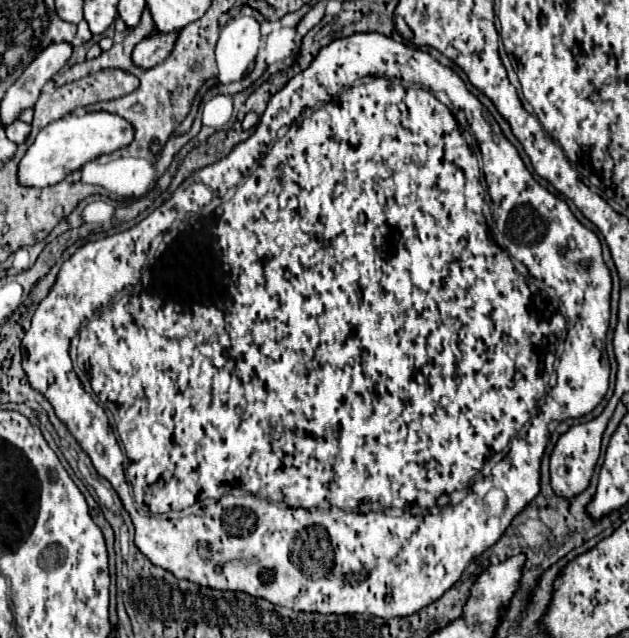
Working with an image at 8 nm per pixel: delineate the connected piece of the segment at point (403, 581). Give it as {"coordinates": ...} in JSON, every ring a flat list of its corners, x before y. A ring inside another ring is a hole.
{"coordinates":[[366,32,366,34,352,34,352,36,348,36,348,38,338,38,338,40,334,40,334,42,332,42,332,44,328,44,328,46,324,46,324,48,322,48,322,50,320,50,320,52,318,52,318,56,316,56,316,58,314,58,314,60,312,60,312,64,310,64,310,66,308,66,308,68,306,68,306,70,302,70,302,72,300,72,300,74,296,74,296,76,294,76,294,78,292,78,292,80,290,80,290,82,288,82,288,84,286,84,286,86,284,86,284,88,282,88,282,90,280,90,280,92,276,92,276,94,274,94,274,96,272,96,272,98,270,98,270,102,268,102,268,106,266,106,266,110,264,110,264,114,262,114,262,116,260,116,260,122,258,122,258,124,256,124,256,130,254,130,254,132,252,132,252,136,250,136,250,138,248,138,248,140,244,140,244,142,240,142,240,144,236,144,236,146,234,146,234,148,232,148,232,152,230,152,230,154,228,154,228,156,226,156,226,158,222,158,222,160,218,160,218,162,214,162,214,164,210,164,210,166,206,166,206,168,202,168,202,170,198,170,198,172,196,172,196,174,194,174,194,176,198,176,198,178,196,178,196,182,194,182,194,184,192,184,192,188,180,188,180,190,176,190,176,192,174,192,174,194,172,194,172,196,170,196,170,200,166,200,166,202,164,202,164,204,162,204,162,206,158,206,158,208,156,208,156,210,154,210,154,212,152,212,152,214,148,214,148,216,146,216,146,218,144,218,144,220,142,220,142,222,140,222,140,224,136,224,136,226,134,226,134,228,130,228,130,230,124,230,124,232,120,232,120,234,114,234,114,236,106,236,106,238,100,238,100,240,94,240,94,242,86,242,86,244,84,244,84,246,82,246,82,248,78,248,78,250,76,250,76,252,74,252,74,254,72,254,72,256,70,256,70,258,68,258,68,260,66,260,66,262,62,262,62,266,60,266,60,272,58,272,58,278,56,278,56,282,54,282,54,286,52,286,52,288,50,288,50,292,48,292,48,296,46,296,46,298,44,298,44,300,42,300,42,302,40,302,40,304,38,304,38,308,36,308,36,312,34,312,34,318,32,318,32,326,30,326,30,330,28,330,28,332,26,332,26,336,24,336,24,340,22,340,22,348,24,348,24,354,22,354,22,368,24,368,24,372,26,372,26,376,28,376,28,382,30,382,30,386,32,386,32,388,34,388,34,390,38,390,38,392,42,392,42,394,44,394,44,398,46,398,46,400,48,400,48,402,50,402,50,404,52,404,52,408,54,408,54,412,56,412,56,416,58,416,58,418,60,418,60,420,62,420,62,422,64,422,64,424,66,424,66,426,68,426,68,430,70,430,70,432,72,432,72,436,74,436,74,438,76,438,76,440,78,440,78,444,80,444,80,446,82,446,82,448,84,448,84,452,86,452,86,454,88,454,88,456,90,456,90,460,92,460,92,464,94,464,94,468,96,468,96,472,98,472,98,474,100,474,100,476,104,476,104,478,106,478,106,480,108,480,108,482,110,482,110,484,112,484,112,488,114,488,114,490,116,490,116,492,118,492,118,494,120,494,120,500,122,500,122,504,124,504,124,508,126,508,126,510,128,510,128,514,130,514,130,518,132,518,132,522,134,522,134,528,136,528,136,546,138,546,138,548,140,548,140,552,142,552,142,554,144,554,144,556,146,556,146,558,148,558,148,560,150,560,150,562,152,562,152,564,154,564,154,566,160,566,160,568,164,568,164,570,168,570,168,572,172,572,172,574,174,574,174,576,176,576,176,578,184,578,184,580,190,580,190,582,194,582,194,584,200,584,200,586,210,586,210,588,218,588,218,590,234,590,234,592,246,592,246,594,252,594,252,596,258,596,258,598,264,598,264,600,268,600,268,602,272,602,272,604,278,604,278,606,286,606,286,608,292,608,292,610,302,610,302,612,320,612,320,614,356,614,356,612,358,612,358,614,364,614,364,612,366,612,366,614,372,614,372,616,380,616,380,618,396,618,396,616,410,616,410,614,414,614,414,612,418,612,418,610,420,610,420,608,424,608,424,606,428,606,428,604,430,604,430,602,434,602,434,600,438,600,438,598,440,598,440,596,442,596,442,594,444,594,444,592,446,592,446,590,448,590,448,588,450,588,450,586,452,586,452,584,454,584,454,582,458,582,458,578,460,578,460,576,462,576,462,572,464,572,464,568,466,568,466,566,468,566,468,562,470,562,470,560,474,560,474,558,476,558,476,556,480,556,480,554,482,554,482,552,484,552,484,550,488,550,488,548,490,548,490,546,494,546,494,544,496,544,496,542,498,542,498,538,500,538,500,536,502,536,502,534,504,534,504,530,506,530,506,528,508,528,508,526,510,526,510,522,512,522,512,520,514,520,514,516,518,516,518,514,520,514,520,512,522,512,522,510,524,510,524,508,526,508,526,506,528,506,528,504,530,504,530,502,532,502,532,500,534,500,534,498,536,498,536,496,538,496,538,492,540,492,540,462,542,462,542,456,544,456,544,450,546,450,546,446,548,446,548,422,552,422,552,420,556,420,556,422,562,422,562,420,568,420,568,418,580,418,580,416,586,416,586,414,590,414,590,412,592,412,592,410,594,410,594,408,596,408,596,406,598,406,598,404,600,404,600,400,602,400,602,398,604,398,604,394,606,394,606,390,608,390,608,376,610,376,610,364,608,364,608,360,604,360,604,358,602,358,602,350,600,350,600,348,596,348,596,344,594,344,594,342,596,342,596,340,604,340,604,338,606,338,606,332,608,332,608,320,610,320,610,290,612,290,612,280,610,280,610,272,608,272,608,268,606,268,606,264,604,264,604,260,602,260,602,248,600,248,600,240,598,240,598,236,596,236,596,234,594,234,594,232,592,232,592,230,588,230,588,228,584,228,584,226,582,226,582,224,580,224,580,222,578,222,578,220,576,220,576,216,574,216,574,214,572,214,572,212,570,212,570,208,568,208,568,204,566,204,566,202,564,202,564,200,560,200,560,198,556,198,556,196,554,196,554,194,550,194,550,192,548,192,548,190,546,190,546,188,544,188,544,186,540,186,540,184,538,184,538,182,536,182,536,180,534,180,534,178,532,178,532,174,530,174,530,172,528,172,528,168,526,168,526,166,524,166,524,162,522,162,522,158,520,158,520,154,518,154,518,150,516,150,516,148,514,148,514,146,512,146,512,144,510,144,510,142,508,142,508,140,506,140,506,136,504,136,504,134,502,134,502,130,500,130,500,126,498,126,498,122,496,122,496,120,494,120,494,118,492,118,492,114,490,114,490,112,488,112,488,110,486,110,486,108,484,108,484,106,482,106,482,102,480,102,480,100,478,100,478,98,476,98,476,96,474,96,474,94,470,94,470,92,468,92,468,90,466,90,466,86,464,86,464,82,462,82,462,78,460,78,460,76,458,76,458,74,456,74,456,72,454,72,454,70,450,70,450,68,446,68,446,66,442,66,442,64,440,64,440,62,438,62,438,60,436,60,436,58,432,58,432,56,430,56,430,54,428,54,428,52,422,52,422,50,418,50,418,48,410,48,410,46,406,46,406,44,400,44,400,42,394,42,394,40,392,40,392,38,388,38,388,36,382,36,382,34,378,34,378,32],[432,90,434,90,434,92,444,92,444,94,446,94,446,96,448,96,448,100,450,100,450,102,452,102,452,106,458,106,458,108,460,108,460,110,464,110,464,112,466,112,466,118,468,118,468,122,470,122,470,128,472,128,472,132,474,132,474,136,476,136,476,140,478,140,478,148,480,148,480,152,482,152,482,160,484,160,484,178,486,178,486,184,488,184,488,192,490,192,490,198,492,198,492,208,494,208,494,210,496,210,496,240,498,240,498,246,500,246,500,248,496,248,496,244,494,244,494,234,492,234,492,232,490,232,490,228,488,228,488,222,486,222,486,208,484,208,484,188,482,188,482,184,480,184,480,166,478,166,478,158,476,158,476,142,474,142,474,138,472,138,472,136,470,136,470,134,468,134,468,132,466,132,466,130,464,130,464,128,462,128,462,126,460,126,460,124,458,124,458,122,456,122,456,118,454,118,454,116,452,116,452,112,450,112,450,108,448,108,448,106,444,106,444,104,442,104,442,102,438,102,438,100,436,100,436,98,434,98,434,94,432,94],[284,126,286,126,286,134,284,134,284,136,282,136,282,138,278,138,278,130,280,130,280,128,284,128],[570,240,574,240,574,246,568,246,568,242,570,242],[508,258,514,258,514,260,518,260,518,262,522,262,522,264,524,264,524,266,526,266,526,268,528,268,528,272,530,272,530,276,538,276,538,278,540,278,540,280,544,280,544,282,546,282,546,284,548,284,548,286,552,286,552,288,554,288,554,290,556,290,556,292,514,292,514,288,518,288,518,276,520,276,520,272,518,272,518,270,516,270,516,268,514,268,514,264,512,264,512,260,508,260],[586,258,588,258,588,260,592,260,592,266,590,266,590,270,582,270,582,268,580,268,580,262,582,262,582,260,586,260],[116,294,122,294,122,298,120,298,120,302,118,302,118,304,114,304,114,306,110,306,110,302,108,302,108,300,110,300,110,298,112,298,112,296,116,296],[556,294,558,294,558,296,560,296,560,300,561,300,561,304,562,304,562,305,563,305,563,306,564,306,564,309,565,309,565,315,564,315,564,316,565,316,565,318,566,318,566,320,567,320,567,321,568,321,568,323,569,323,569,324,568,324,568,326,567,326,567,331,568,331,568,334,567,334,567,338,566,338,566,340,565,340,565,342,564,342,564,354,562,354,562,356,560,356,560,366,558,366,558,368,556,368,556,374,558,374,558,382,556,382,556,386,554,386,554,388,552,388,552,390,550,390,550,394,548,394,548,400,546,400,546,404,544,404,544,406,542,406,542,408,540,408,540,410,538,410,538,424,528,424,528,420,530,420,530,412,536,412,536,406,538,406,538,402,540,402,540,398,542,398,542,396,544,396,544,394,546,394,546,386,548,386,548,380,546,380,546,368,544,368,544,358,546,358,546,354,548,354,548,352,554,352,554,350,556,350,556,344,558,344,558,340,560,340,560,336,562,336,562,334,564,334,564,332,566,332,566,320,564,320,564,316,562,316,562,312,560,312,560,300,558,300,558,296,556,296],[80,326,82,326,82,328,81,328,81,329,80,329,80,331,79,331,79,338,80,338,80,340,79,340,79,345,78,345,78,349,77,349,77,351,78,351,78,354,77,354,77,359,78,359,78,364,80,364,80,366,82,366,82,370,84,370,84,372,88,372,88,376,90,376,90,386,91,386,91,387,92,387,92,390,93,390,93,393,94,393,94,394,95,394,95,395,96,395,96,396,98,396,98,400,99,400,99,401,100,401,100,402,102,402,102,404,103,404,103,405,104,405,104,406,105,406,105,407,106,407,106,408,108,408,108,410,110,410,110,411,109,411,109,413,110,413,110,415,111,415,111,416,112,416,112,418,113,418,113,419,112,419,112,420,113,420,113,421,114,421,114,424,116,424,116,425,114,425,114,426,115,426,115,428,116,428,116,430,117,430,117,431,118,431,118,436,120,436,120,440,116,440,116,436,114,436,114,428,112,428,112,426,110,426,110,420,108,420,108,412,106,412,106,408,102,408,102,404,98,404,98,402,96,402,96,400,94,400,94,398,92,398,92,396,90,396,90,394,88,394,88,392,86,392,86,390,84,390,84,386,82,386,82,382,80,382,80,378,78,378,78,374,76,374,76,370,74,370,74,364,72,364,72,358,70,358,70,340,72,340,72,336,74,336,74,334,76,334,76,332,78,332,78,328,80,328],[526,424,528,424,528,436,518,436,518,432,522,432,522,430,524,430,524,428,526,428],[120,442,122,442,122,446,124,446,124,448,126,448,126,458,128,458,128,464,126,464,126,476,128,476,128,478,124,478,124,464,122,464,122,452,120,452],[506,446,510,446,510,452,508,452,508,454,506,454,506,456,504,456,504,460,500,460,500,462,498,462,498,464,496,464,496,466,494,466,494,468,492,468,492,474,490,474,490,476,486,476,486,478,482,478,482,476,478,476,478,484,474,484,474,480,476,480,476,478,466,478,466,470,482,470,482,468,484,468,484,464,486,464,486,462,488,462,488,460,492,460,492,458,494,458,494,456,496,456,496,454,500,454,500,452,504,452,504,450,506,450],[468,484,474,484,474,488,470,488,470,492,468,492,468,496,466,496,466,498,464,498,464,500,462,500,462,502,460,502,460,504,456,504,456,506,450,506,450,496,448,496,448,490,446,490,446,488,450,488,450,492,456,492,456,490,466,490,466,488,468,488],[494,486,496,486,496,488,500,488,500,490,504,490,504,494,506,494,506,498,508,498,508,502,506,502,506,510,504,510,504,514,502,514,502,516,500,516,500,518,492,518,492,516,488,516,488,514,486,514,486,510,484,510,484,496,486,496,486,494,488,494,488,490,492,490,492,488,494,488],[202,546,206,546,206,552,204,552,204,554,202,554,202,550,200,550,200,548,202,548]]}

